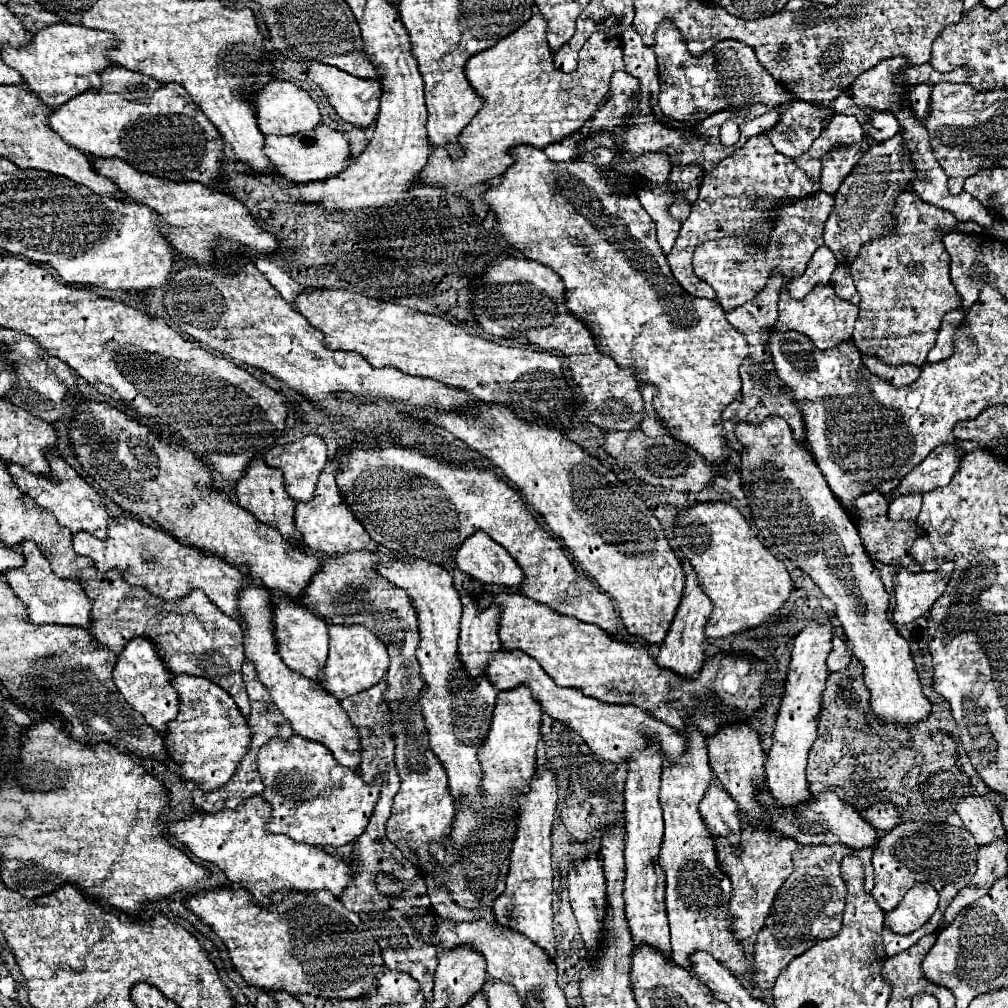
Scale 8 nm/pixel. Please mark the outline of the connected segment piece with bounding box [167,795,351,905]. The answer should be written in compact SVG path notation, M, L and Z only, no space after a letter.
M259 795L245 799L237 809L223 809L219 813L195 813L181 821L167 825L167 833L175 835L195 857L217 865L231 883L247 889L253 901L269 905L269 895L279 889L319 891L327 889L339 897L351 879L351 867L341 859L327 855L321 847L309 847L291 841L287 835L273 835L265 831L271 817L271 805Z

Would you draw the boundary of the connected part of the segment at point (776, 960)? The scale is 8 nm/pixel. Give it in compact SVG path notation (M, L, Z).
M801 845L793 853L793 873L781 885L771 913L763 929L755 939L755 953L751 961L751 983L759 989L771 989L775 985L777 975L799 955L811 949L813 941L823 941L835 937L841 929L845 893L847 887L839 875L841 859L847 855L855 855L865 865L864 890L871 893L875 881L871 855L873 849L847 849L847 845Z

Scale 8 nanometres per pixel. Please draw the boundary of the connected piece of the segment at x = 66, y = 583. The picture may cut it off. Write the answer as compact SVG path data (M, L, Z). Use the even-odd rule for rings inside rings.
M21 541L21 545L17 545L15 549L19 549L23 553L25 563L19 569L9 569L5 573L5 581L9 583L9 587L15 591L15 595L27 607L29 621L35 623L35 625L47 625L47 623L77 625L77 627L91 625L91 619L89 619L91 601L89 601L89 597L85 597L81 585L77 581L57 577L51 571L49 561L33 541Z

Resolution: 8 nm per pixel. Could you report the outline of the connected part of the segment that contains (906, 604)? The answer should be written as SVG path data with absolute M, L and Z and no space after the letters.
M947 562L933 573L921 571L913 575L905 569L897 571L893 577L893 589L897 599L897 607L893 609L893 621L897 625L907 625L925 615L945 591L953 570L954 563Z

